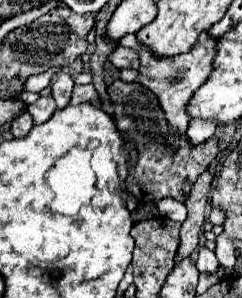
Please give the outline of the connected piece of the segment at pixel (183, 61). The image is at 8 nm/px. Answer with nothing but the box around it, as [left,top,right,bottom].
[121,33,217,133]

